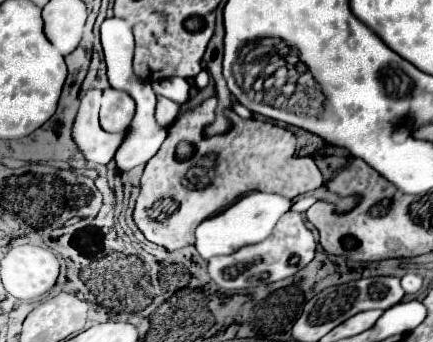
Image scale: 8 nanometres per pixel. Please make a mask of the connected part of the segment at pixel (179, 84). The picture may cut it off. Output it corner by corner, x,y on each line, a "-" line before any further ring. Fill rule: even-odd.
167,78
161,82
153,82
153,90
155,94
161,94
173,102
177,102
179,106
183,106
189,100
189,82
185,78

